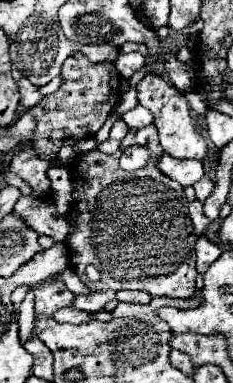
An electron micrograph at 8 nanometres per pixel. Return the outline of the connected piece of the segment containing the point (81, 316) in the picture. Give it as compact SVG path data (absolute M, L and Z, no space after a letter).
M63 308L63 310L57 310L57 314L53 314L53 318L57 322L83 324L83 322L91 322L93 320L93 314L89 314L85 310L77 310L77 308Z

